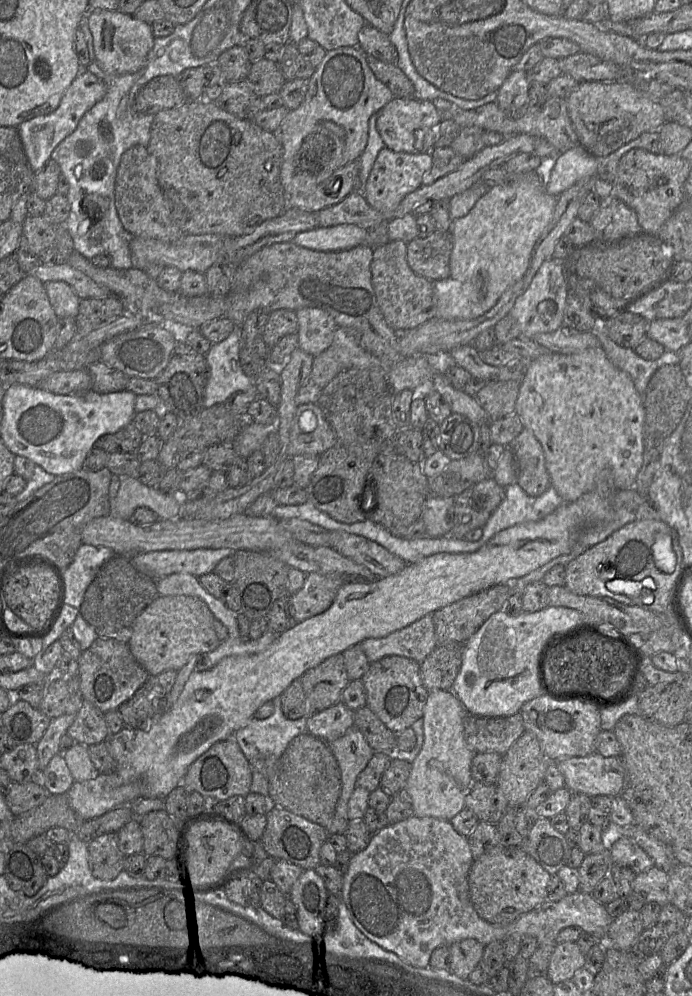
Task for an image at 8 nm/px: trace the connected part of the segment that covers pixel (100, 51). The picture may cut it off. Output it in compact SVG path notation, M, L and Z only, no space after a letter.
M89 10L86 22L93 36L96 62L105 73L136 73L145 67L155 40L151 24L118 10Z

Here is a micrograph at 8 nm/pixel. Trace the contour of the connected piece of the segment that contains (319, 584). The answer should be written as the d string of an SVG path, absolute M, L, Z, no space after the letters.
M306 574L302 588L288 597L291 621L299 623L325 612L348 577L340 574Z

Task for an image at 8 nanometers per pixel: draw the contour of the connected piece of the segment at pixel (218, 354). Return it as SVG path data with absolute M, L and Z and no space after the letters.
M235 328L222 342L212 344L205 356L209 366L209 382L204 407L225 403L230 396L254 386L253 379L242 370L239 353L242 348L241 328Z

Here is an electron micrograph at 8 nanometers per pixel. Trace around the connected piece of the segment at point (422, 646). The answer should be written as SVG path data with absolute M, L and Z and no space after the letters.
M432 615L382 638L364 640L360 647L370 663L387 656L401 656L421 663L437 646Z

